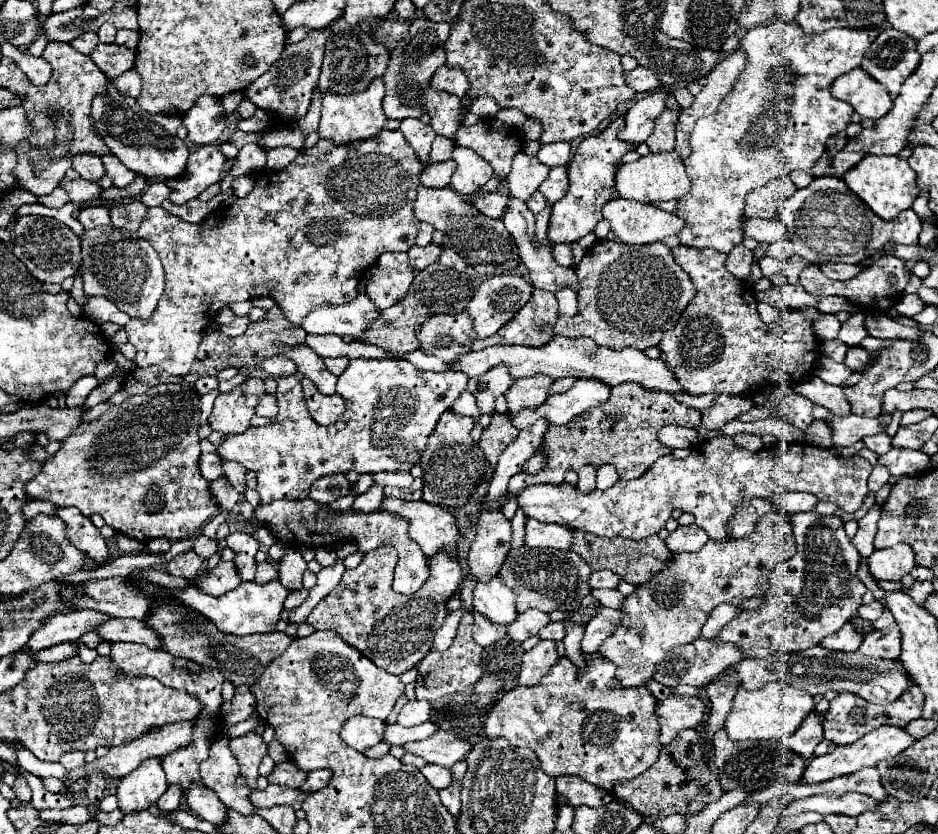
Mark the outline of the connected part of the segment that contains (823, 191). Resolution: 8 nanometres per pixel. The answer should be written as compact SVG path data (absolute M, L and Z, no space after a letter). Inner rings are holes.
M820 177L814 179L808 187L798 189L790 199L784 201L780 215L782 223L788 229L788 239L778 241L768 247L766 255L776 259L788 259L792 255L800 255L810 263L860 263L866 259L866 247L880 251L884 243L918 243L918 235L922 229L922 219L906 209L894 221L882 221L866 203L854 195L846 183L838 177ZM866 217L870 221L870 229L866 231Z

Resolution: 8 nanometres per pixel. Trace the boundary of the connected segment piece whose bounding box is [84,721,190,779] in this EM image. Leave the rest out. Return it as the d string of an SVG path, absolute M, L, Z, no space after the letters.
M190 721L164 725L160 731L138 737L132 743L114 747L108 751L106 757L86 763L84 777L100 769L106 777L122 779L138 765L142 765L142 761L150 757L162 757L162 753L170 753L170 749L178 749L178 745L186 745L186 741L190 741Z

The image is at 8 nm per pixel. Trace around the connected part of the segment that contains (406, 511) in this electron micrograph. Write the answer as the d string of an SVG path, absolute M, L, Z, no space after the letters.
M388 497L382 501L380 509L398 513L410 521L410 537L418 541L426 557L434 557L436 553L458 557L460 533L456 517L448 509L424 501L400 501Z

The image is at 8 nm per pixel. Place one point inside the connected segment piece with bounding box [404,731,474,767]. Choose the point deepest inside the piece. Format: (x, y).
(442, 748)

